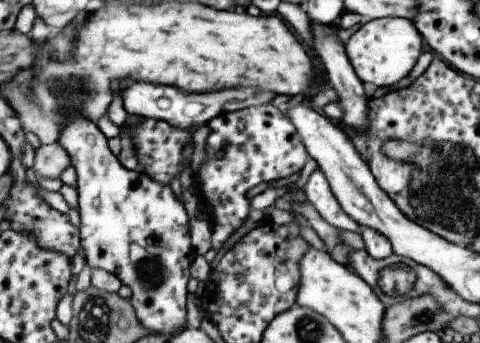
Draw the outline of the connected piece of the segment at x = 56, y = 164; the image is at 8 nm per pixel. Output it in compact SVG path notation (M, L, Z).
M58 143L42 144L35 150L35 160L32 169L30 170L31 177L60 177L64 169L71 165L69 153Z

